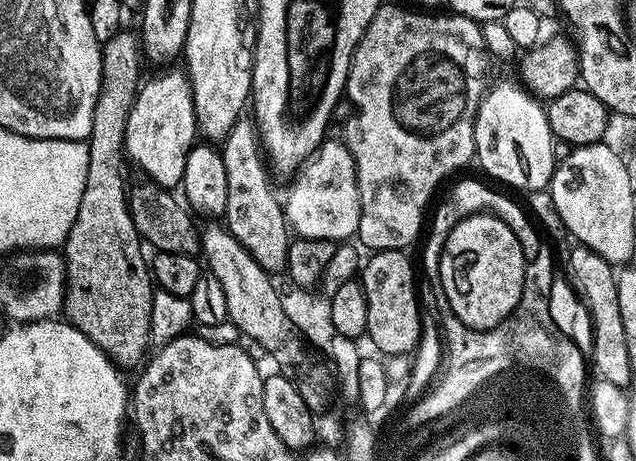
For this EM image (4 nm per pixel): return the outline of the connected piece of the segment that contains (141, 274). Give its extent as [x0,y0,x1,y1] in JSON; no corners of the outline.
[62,29,154,368]

